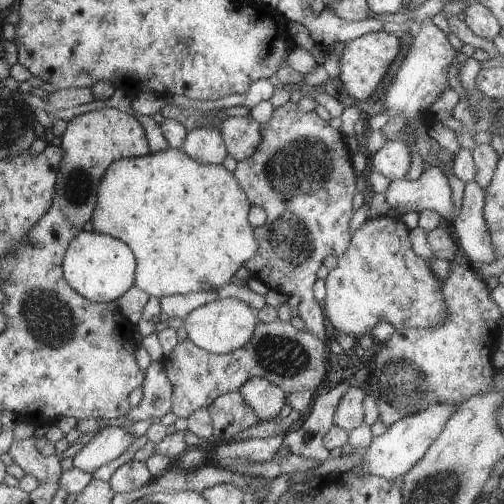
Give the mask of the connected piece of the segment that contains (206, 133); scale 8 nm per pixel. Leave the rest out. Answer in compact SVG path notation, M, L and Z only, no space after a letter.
M206 125L187 132L181 149L199 163L220 165L228 155L221 132Z

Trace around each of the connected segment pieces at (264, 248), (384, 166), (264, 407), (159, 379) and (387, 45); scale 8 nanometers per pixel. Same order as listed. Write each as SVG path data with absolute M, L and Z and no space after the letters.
M288 102L285 105L275 107L272 118L264 124L261 124L260 132L261 139L254 151L254 154L251 154L248 158L242 159L237 162L237 167L234 170L234 176L236 180L240 183L242 190L246 193L246 196L250 199L250 202L253 205L261 206L264 208L267 214L267 219L264 225L255 228L254 234L259 242L259 250L257 253L248 261L246 261L243 266L248 268L250 271L250 276L253 278L258 278L261 280L269 289L276 290L286 296L298 295L300 296L301 303L297 306L299 310L299 316L304 322L304 331L308 331L310 334L316 335L318 338L325 338L326 334L326 320L324 320L323 306L318 302L317 298L314 296L314 283L317 281L316 272L320 270L322 266L322 260L328 255L340 256L345 250L346 247L350 244L351 234L350 234L350 220L355 212L353 208L353 198L357 193L356 189L356 177L354 173L354 168L352 167L352 156L350 154L349 148L344 140L344 135L333 129L327 121L320 118L316 112L309 111L303 113L298 111L297 105L293 102Z
M398 138L386 141L376 153L371 153L371 156L371 169L376 169L391 181L404 179L406 174L408 174L412 156L407 146Z
M264 377L249 378L239 391L260 421L279 416L285 404L286 393Z
M152 361L145 369L145 379L141 384L143 390L142 401L131 408L127 418L144 420L146 418L162 418L173 407L173 384L168 378L163 362Z
M386 30L368 33L348 42L339 58L341 70L339 78L346 92L356 100L368 100L387 76L386 72L388 72L390 64L400 54L400 46L402 44L400 44L399 37Z

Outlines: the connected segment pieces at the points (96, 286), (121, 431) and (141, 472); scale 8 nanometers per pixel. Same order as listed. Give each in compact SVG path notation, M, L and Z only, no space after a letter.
M80 231L68 245L63 258L63 277L72 290L93 303L118 300L135 284L137 260L132 249L120 239L97 233Z
M105 427L82 446L73 457L73 467L92 474L100 466L116 460L136 439L124 427Z
M128 461L112 474L109 483L113 494L129 493L152 480L144 461Z

